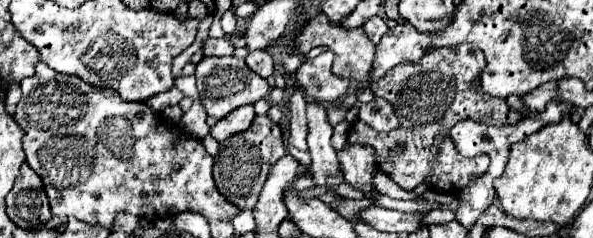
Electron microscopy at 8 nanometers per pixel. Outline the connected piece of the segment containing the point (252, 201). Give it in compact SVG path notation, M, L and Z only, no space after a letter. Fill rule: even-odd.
M256 115L252 125L236 133L234 137L228 137L220 143L216 163L214 163L214 181L220 193L226 195L226 199L240 209L254 209L260 189L276 161L280 161L286 155L284 143L282 143L282 131L280 127L268 117L268 115Z

